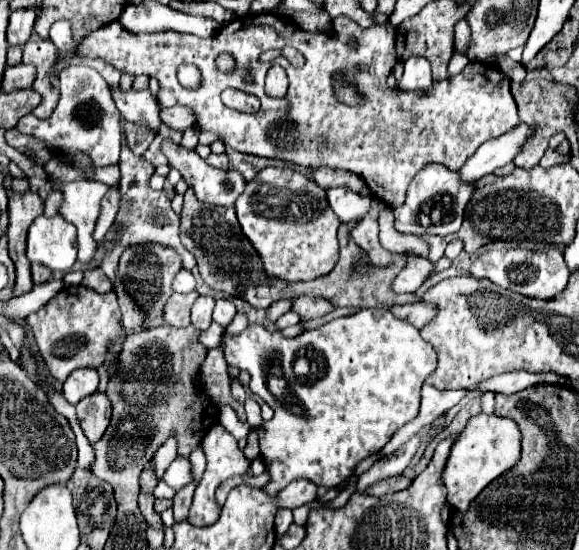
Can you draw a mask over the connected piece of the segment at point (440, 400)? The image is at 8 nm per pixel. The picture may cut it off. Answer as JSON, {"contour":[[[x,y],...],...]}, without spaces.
{"contour":[[[423,385],[421,387],[421,407],[419,407],[419,415],[403,425],[391,439],[389,443],[379,451],[381,457],[387,457],[391,455],[393,451],[399,449],[399,445],[403,445],[405,441],[409,441],[413,437],[413,433],[417,433],[421,427],[433,423],[441,413],[445,413],[447,409],[455,407],[463,397],[467,395],[467,391],[439,391],[439,389],[433,389],[431,385]]]}

